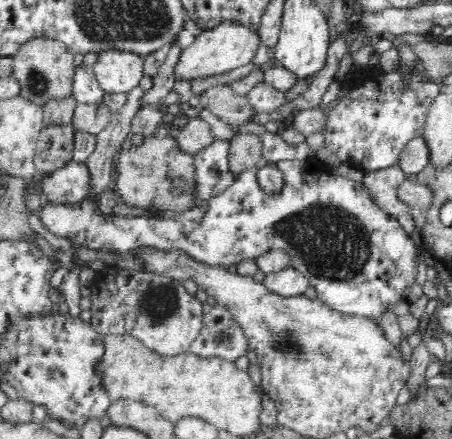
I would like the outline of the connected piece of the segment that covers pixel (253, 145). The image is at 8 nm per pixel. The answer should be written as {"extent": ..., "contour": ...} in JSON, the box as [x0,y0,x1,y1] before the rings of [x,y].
{"extent":[227,134,262,178],"contour":[[[254,134],[235,135],[228,143],[227,162],[234,178],[242,172],[251,170],[262,157],[261,143]]]}

